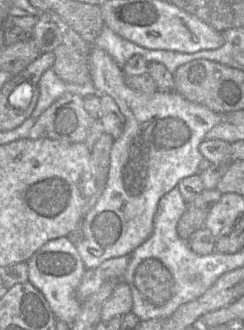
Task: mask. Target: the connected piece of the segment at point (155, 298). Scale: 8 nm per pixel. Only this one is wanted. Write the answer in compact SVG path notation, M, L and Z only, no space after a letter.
M156 258L144 260L137 268L134 283L145 299L155 305L165 305L173 295L173 277Z

